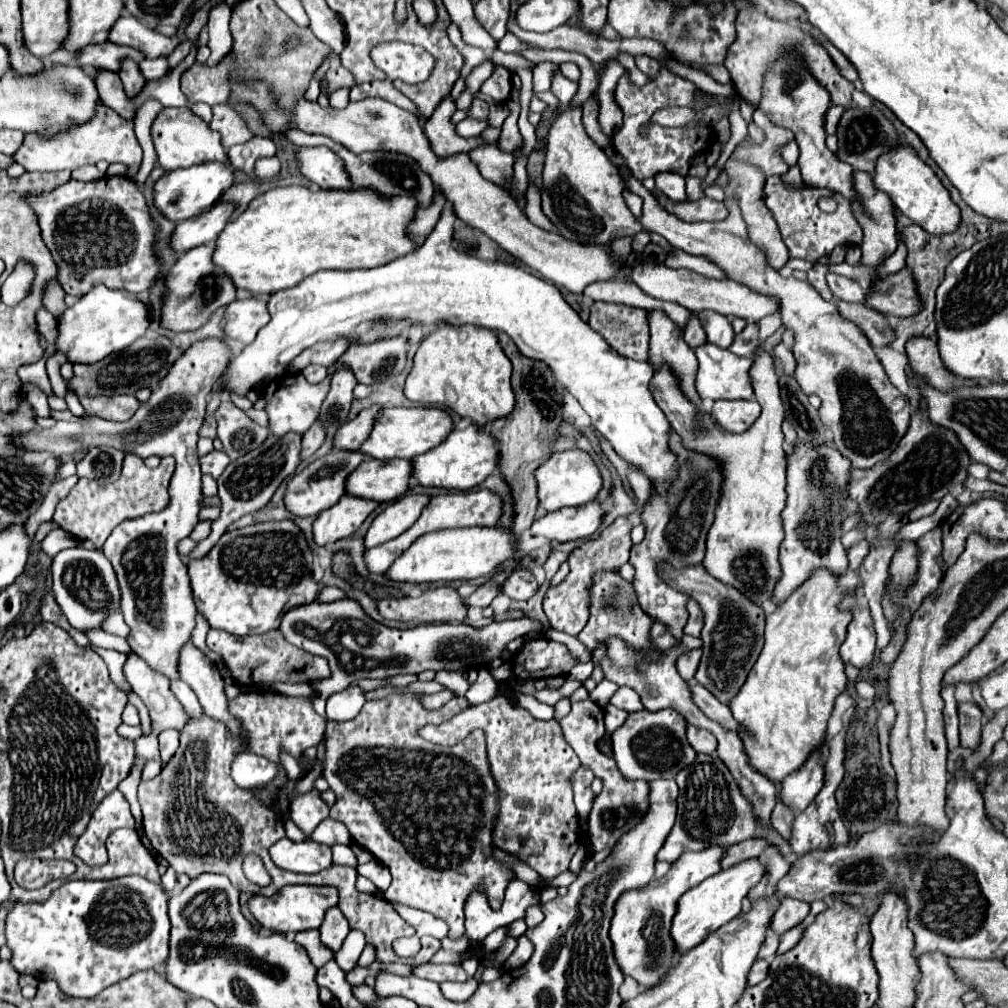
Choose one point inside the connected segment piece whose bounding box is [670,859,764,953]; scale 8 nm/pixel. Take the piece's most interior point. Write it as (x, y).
(706, 907)

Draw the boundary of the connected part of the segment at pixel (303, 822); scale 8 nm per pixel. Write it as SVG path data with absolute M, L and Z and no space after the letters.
M316 789L294 797L290 803L292 821L306 833L306 837L314 833L314 829L328 817L328 813L330 807L320 799L320 793Z

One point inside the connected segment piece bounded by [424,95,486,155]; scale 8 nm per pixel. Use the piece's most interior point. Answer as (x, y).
(442, 132)

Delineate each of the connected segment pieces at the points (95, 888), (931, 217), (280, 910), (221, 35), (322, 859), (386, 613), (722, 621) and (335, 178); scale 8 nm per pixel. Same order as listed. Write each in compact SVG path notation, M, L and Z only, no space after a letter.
M138 875L110 881L66 881L46 901L18 903L6 917L6 945L12 951L10 963L14 969L40 981L54 979L72 997L92 997L104 987L130 977L134 971L160 969L168 957L168 937L168 895L160 885Z
M900 145L898 149L880 155L872 179L874 179L874 187L888 193L892 203L898 207L902 215L912 219L928 233L942 235L942 233L952 233L954 227L958 227L960 209L950 199L950 193L940 183L936 173L918 157L918 153L910 145Z
M288 885L288 887L282 887L278 891L278 895L272 895L272 897L254 895L250 899L250 913L266 929L274 929L278 933L288 933L288 931L298 933L298 931L306 931L306 929L318 929L324 921L324 913L334 905L338 905L336 887Z
M220 3L210 11L210 17L208 17L208 49L210 49L208 65L210 67L218 65L232 51L234 39L228 23L230 23L228 3Z
M284 837L270 847L270 855L280 869L292 873L320 873L332 865L332 849L312 839L294 843Z
M454 587L428 589L420 597L390 597L378 603L382 617L396 621L446 623L452 619L464 621L468 607Z
M666 563L660 565L660 573L670 583L670 587L688 593L692 599L696 599L704 611L704 629L702 629L702 659L696 671L696 681L704 685L718 701L730 703L732 697L740 691L744 685L752 665L756 663L762 647L764 647L764 611L756 603L750 603L746 595L742 595L738 589L714 579L708 575L708 571L698 567L684 567L684 569L672 569Z
M298 147L294 157L300 173L322 189L352 189L342 159L328 147Z

